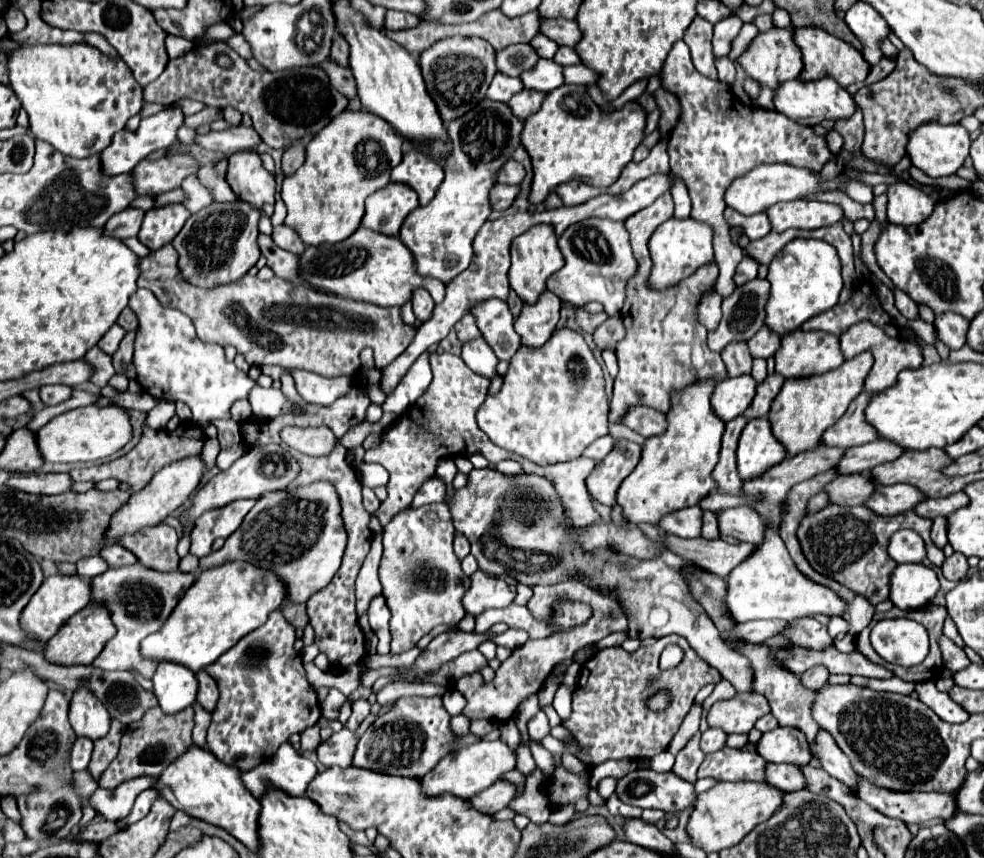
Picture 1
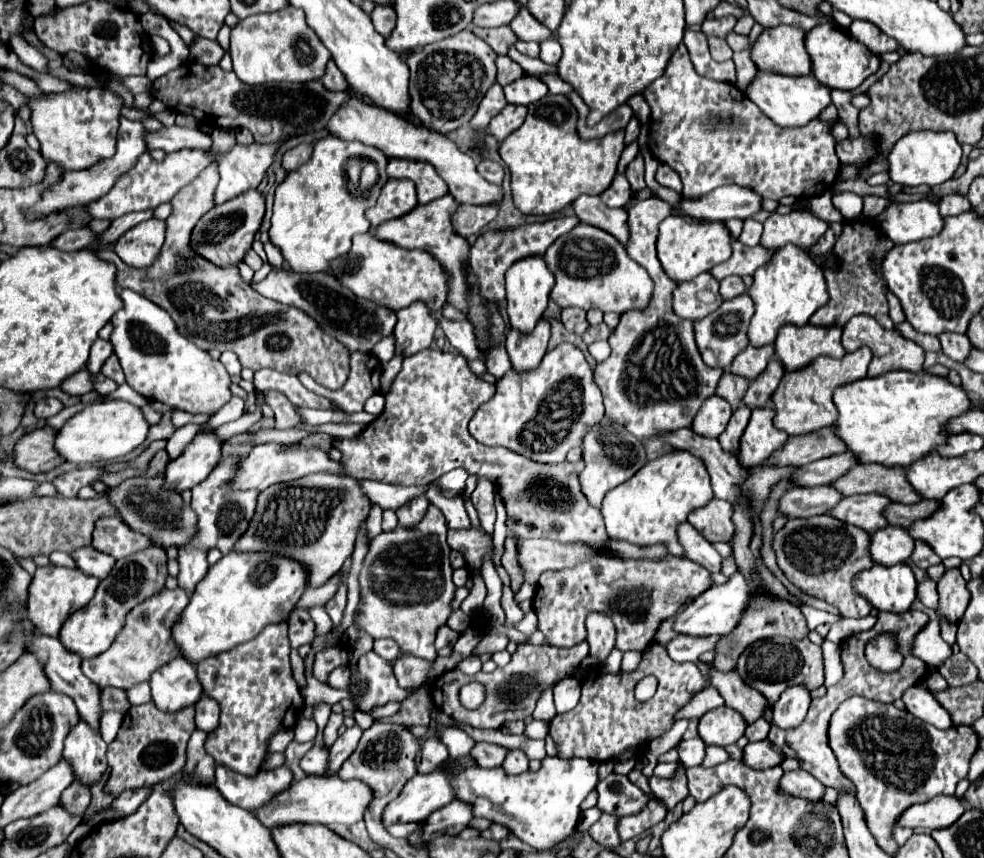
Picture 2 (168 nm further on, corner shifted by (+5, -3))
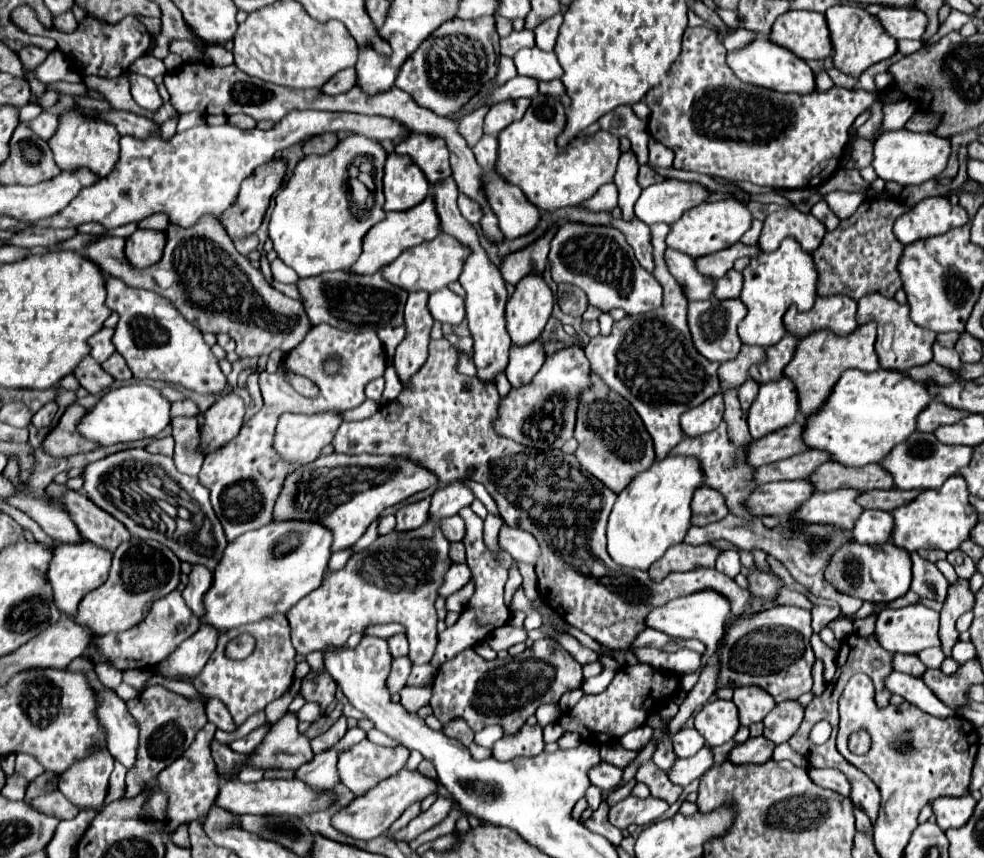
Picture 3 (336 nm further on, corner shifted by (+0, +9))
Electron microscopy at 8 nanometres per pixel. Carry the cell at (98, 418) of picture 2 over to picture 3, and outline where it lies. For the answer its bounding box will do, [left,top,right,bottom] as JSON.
[79,384,171,446]

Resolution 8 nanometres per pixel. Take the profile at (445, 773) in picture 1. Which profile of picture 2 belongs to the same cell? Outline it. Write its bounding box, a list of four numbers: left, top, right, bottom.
[382,754,478,826]

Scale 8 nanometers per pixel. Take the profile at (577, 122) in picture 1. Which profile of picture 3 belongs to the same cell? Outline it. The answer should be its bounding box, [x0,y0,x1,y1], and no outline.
[495,94,621,212]

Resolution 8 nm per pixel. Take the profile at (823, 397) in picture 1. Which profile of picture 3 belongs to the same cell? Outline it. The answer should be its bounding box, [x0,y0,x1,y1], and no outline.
[785,322,879,416]

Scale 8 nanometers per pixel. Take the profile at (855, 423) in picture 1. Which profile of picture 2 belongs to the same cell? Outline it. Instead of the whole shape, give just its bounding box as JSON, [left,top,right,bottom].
[764,426,846,466]

